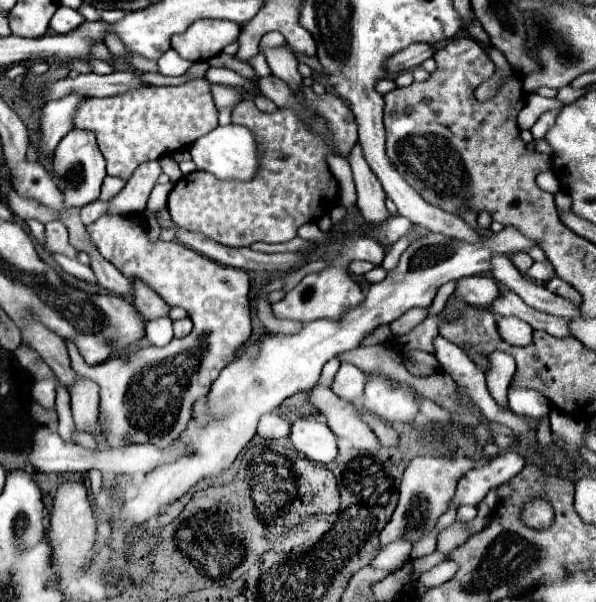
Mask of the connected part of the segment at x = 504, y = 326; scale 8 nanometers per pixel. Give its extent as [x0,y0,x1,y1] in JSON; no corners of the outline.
[497,316,533,346]

